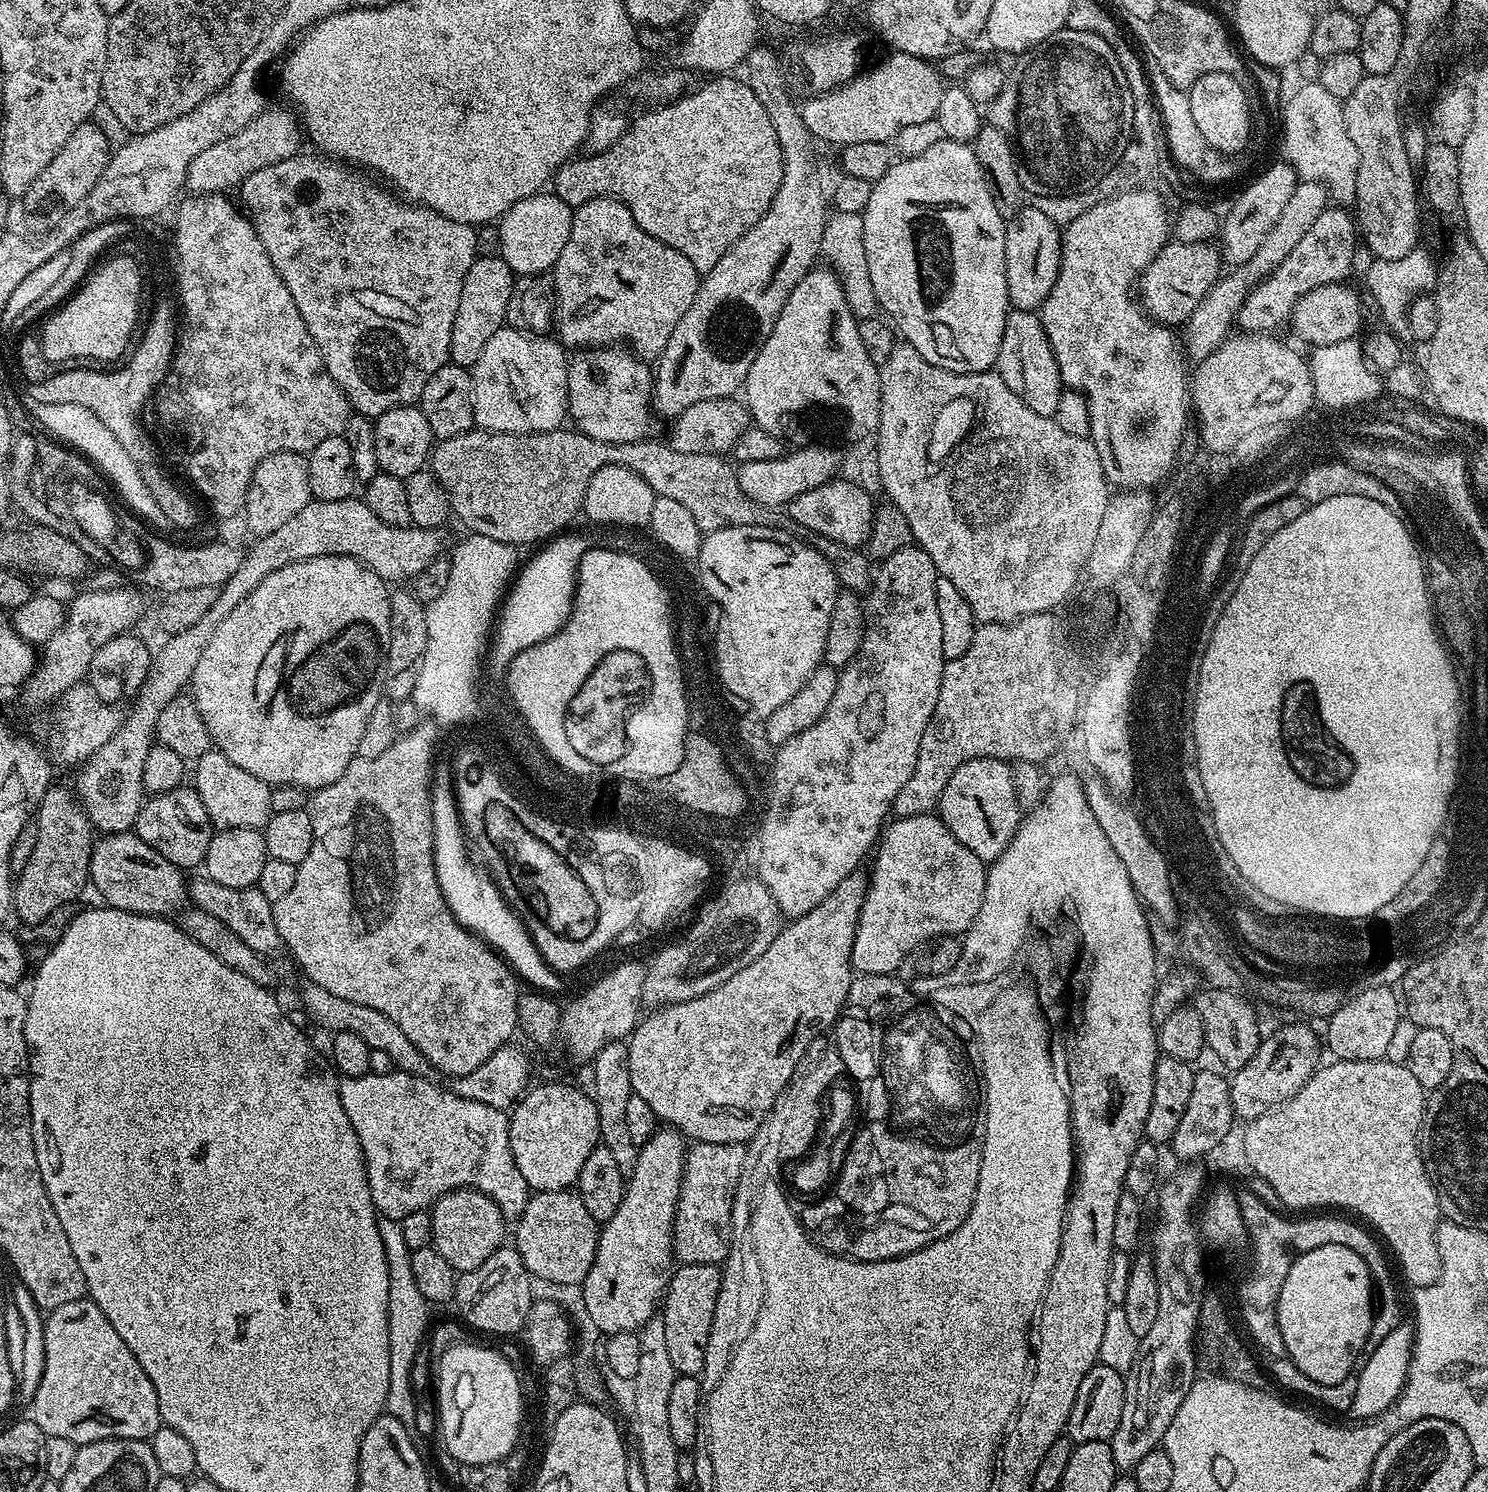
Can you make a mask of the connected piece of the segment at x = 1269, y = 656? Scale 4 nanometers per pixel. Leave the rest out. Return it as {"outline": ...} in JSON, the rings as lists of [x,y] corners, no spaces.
{"outline":[[[1346,494],[1338,498],[1326,498],[1326,502],[1310,504],[1300,517],[1294,518],[1294,522],[1282,526],[1282,530],[1278,530],[1278,534],[1274,534],[1266,542],[1266,546],[1262,546],[1262,550],[1258,550],[1258,554],[1254,554],[1254,562],[1250,562],[1250,566],[1246,566],[1246,574],[1242,574],[1242,582],[1238,582],[1238,590],[1234,590],[1230,602],[1226,602],[1226,606],[1220,611],[1220,617],[1211,625],[1211,628],[1206,636],[1207,644],[1201,655],[1200,673],[1197,675],[1195,700],[1192,704],[1192,730],[1198,774],[1201,775],[1201,782],[1206,790],[1209,808],[1216,812],[1216,823],[1219,824],[1222,843],[1227,845],[1233,859],[1236,860],[1236,865],[1241,868],[1241,871],[1244,871],[1245,875],[1249,876],[1256,887],[1264,889],[1264,892],[1267,892],[1269,896],[1275,896],[1278,900],[1288,901],[1290,904],[1297,904],[1304,908],[1313,908],[1319,912],[1340,913],[1343,918],[1360,916],[1363,913],[1371,912],[1377,906],[1386,905],[1386,902],[1390,902],[1390,898],[1394,898],[1394,894],[1398,894],[1398,890],[1402,890],[1405,880],[1412,874],[1413,869],[1418,867],[1421,856],[1427,849],[1427,844],[1433,837],[1433,832],[1439,825],[1441,816],[1444,815],[1444,801],[1447,786],[1452,782],[1453,763],[1460,754],[1458,753],[1460,746],[1462,747],[1460,681],[1455,676],[1449,653],[1446,651],[1437,625],[1434,623],[1424,561],[1409,525],[1397,513],[1386,510],[1386,506],[1382,506],[1382,502],[1378,502],[1374,498],[1362,498],[1354,494]]]}

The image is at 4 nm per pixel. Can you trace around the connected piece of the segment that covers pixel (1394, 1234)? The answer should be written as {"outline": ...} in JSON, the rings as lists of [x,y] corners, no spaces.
{"outline":[[[1392,1058],[1333,1059],[1331,1063],[1313,1072],[1302,1090],[1286,1103],[1257,1120],[1247,1121],[1251,1127],[1247,1138],[1248,1156],[1259,1169],[1259,1177],[1274,1188],[1285,1209],[1324,1210],[1327,1204],[1337,1204],[1357,1212],[1352,1213],[1357,1217],[1365,1216],[1360,1218],[1367,1221],[1382,1240],[1384,1235],[1383,1243],[1390,1252],[1392,1247],[1400,1272],[1412,1283],[1411,1287],[1434,1286],[1440,1277],[1436,1227],[1442,1217],[1436,1191],[1420,1157],[1420,1123],[1424,1120],[1426,1089],[1403,1063],[1395,1064]]]}

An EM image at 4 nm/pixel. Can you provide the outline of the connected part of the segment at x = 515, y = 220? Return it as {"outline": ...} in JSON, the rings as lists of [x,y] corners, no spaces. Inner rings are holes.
{"outline":[[[537,194],[522,198],[505,216],[500,217],[500,248],[498,254],[516,276],[539,276],[555,269],[566,238],[570,238],[570,226],[574,209],[555,194]]]}

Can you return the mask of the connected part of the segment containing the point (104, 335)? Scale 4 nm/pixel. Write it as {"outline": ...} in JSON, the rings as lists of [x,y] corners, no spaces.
{"outline":[[[117,260],[117,262],[109,264],[108,268],[97,267],[95,271],[44,320],[49,319],[45,322],[44,329],[38,332],[42,354],[50,362],[57,364],[57,366],[63,365],[65,362],[96,362],[92,360],[107,362],[111,356],[116,356],[116,353],[120,352],[124,347],[128,329],[132,326],[132,318],[135,315],[136,285],[136,270],[128,260]]]}

